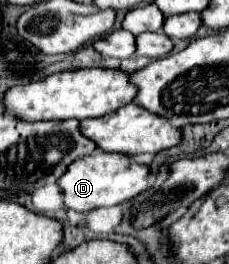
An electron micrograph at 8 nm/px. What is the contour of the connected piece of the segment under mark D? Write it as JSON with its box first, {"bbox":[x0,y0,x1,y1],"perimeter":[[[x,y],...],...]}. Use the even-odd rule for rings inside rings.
{"bbox":[57,149,149,213],"perimeter":[[[97,149],[93,155],[85,159],[77,159],[73,165],[67,167],[67,171],[61,175],[57,181],[61,193],[63,193],[63,207],[73,209],[77,213],[87,213],[99,207],[111,207],[119,205],[123,201],[129,201],[143,193],[149,183],[149,167],[147,165],[137,165],[129,161],[125,155],[117,153],[103,153]]]}

